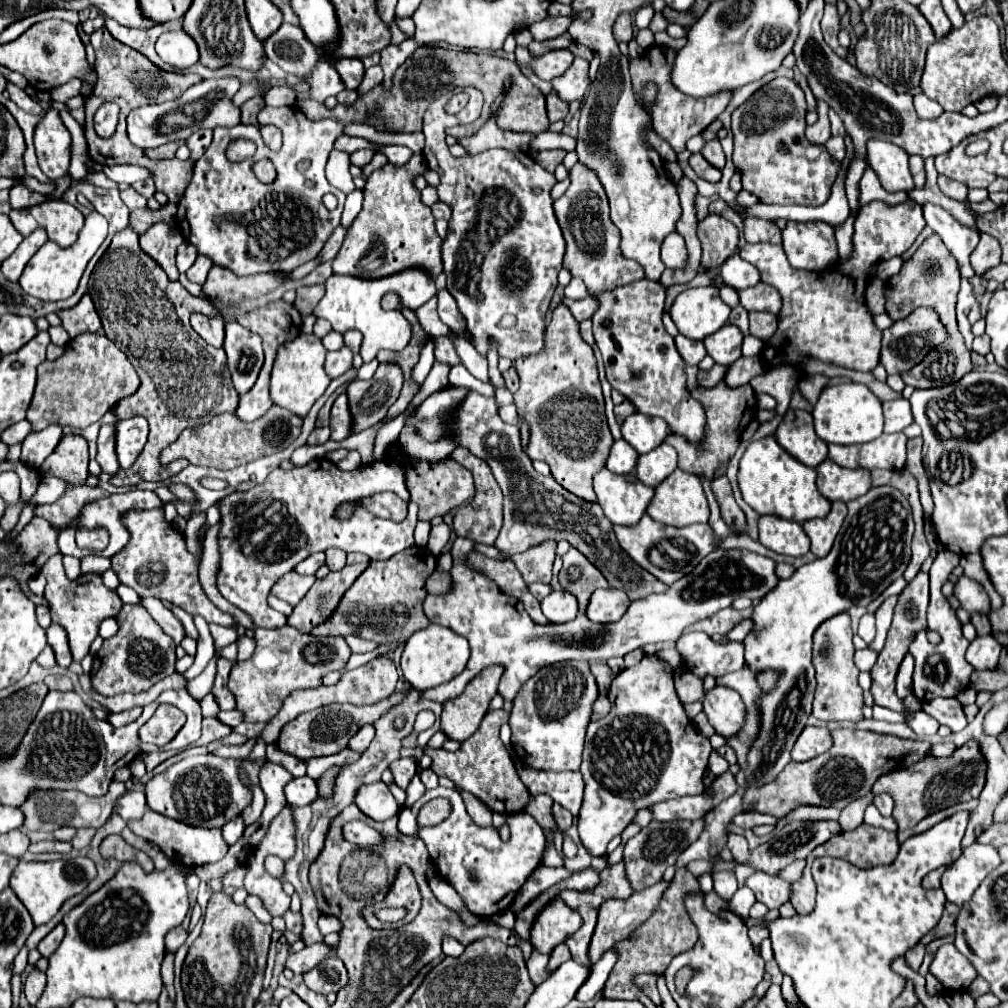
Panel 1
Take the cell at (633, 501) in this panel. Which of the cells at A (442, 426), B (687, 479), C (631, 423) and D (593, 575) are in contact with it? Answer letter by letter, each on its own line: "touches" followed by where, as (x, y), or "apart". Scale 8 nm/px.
A: touches (604, 513)
B: touches (650, 500)
C: apart
D: apart

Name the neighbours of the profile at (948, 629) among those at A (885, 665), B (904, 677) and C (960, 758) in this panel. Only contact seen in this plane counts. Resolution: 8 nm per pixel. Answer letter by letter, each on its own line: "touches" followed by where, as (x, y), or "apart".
A: touches (925, 614)
B: touches (912, 671)
C: apart

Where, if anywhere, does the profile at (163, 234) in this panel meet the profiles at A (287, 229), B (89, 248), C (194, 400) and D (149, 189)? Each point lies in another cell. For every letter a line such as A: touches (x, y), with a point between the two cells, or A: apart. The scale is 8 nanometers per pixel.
A: touches (179, 230)
B: apart
C: touches (155, 261)
D: apart

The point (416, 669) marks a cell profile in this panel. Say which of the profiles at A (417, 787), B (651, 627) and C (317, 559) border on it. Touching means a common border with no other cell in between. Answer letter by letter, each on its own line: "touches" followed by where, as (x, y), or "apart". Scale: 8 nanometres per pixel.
A: apart
B: touches (468, 657)
C: apart

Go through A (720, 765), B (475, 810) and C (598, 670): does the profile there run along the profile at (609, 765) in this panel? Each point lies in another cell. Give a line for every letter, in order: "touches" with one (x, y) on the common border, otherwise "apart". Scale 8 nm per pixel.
A: touches (708, 759)
B: apart
C: touches (610, 685)

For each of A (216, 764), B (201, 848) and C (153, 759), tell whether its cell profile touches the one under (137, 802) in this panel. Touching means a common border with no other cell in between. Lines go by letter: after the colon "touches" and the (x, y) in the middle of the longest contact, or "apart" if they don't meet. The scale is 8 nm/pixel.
A: touches (146, 800)
B: touches (137, 818)
C: apart

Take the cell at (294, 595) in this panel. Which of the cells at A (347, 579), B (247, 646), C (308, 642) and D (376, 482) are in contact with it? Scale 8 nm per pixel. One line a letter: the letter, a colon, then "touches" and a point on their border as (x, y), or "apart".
A: touches (306, 593)
B: apart
C: apart
D: touches (279, 578)

